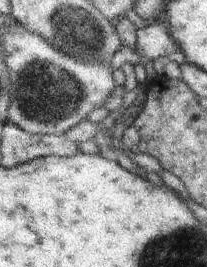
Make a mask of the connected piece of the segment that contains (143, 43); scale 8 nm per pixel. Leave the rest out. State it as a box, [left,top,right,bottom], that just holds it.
[133,23,179,61]

